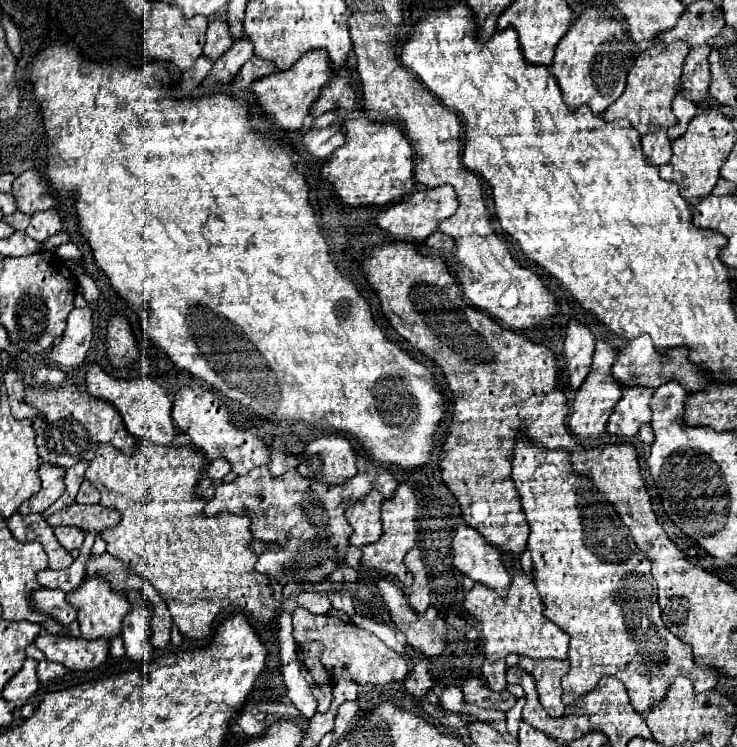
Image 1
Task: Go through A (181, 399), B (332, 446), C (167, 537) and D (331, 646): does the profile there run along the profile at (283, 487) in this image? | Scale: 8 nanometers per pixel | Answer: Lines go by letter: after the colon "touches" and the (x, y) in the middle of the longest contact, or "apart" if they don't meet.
A: touches (250, 470)
B: touches (323, 480)
C: touches (250, 523)
D: touches (311, 611)

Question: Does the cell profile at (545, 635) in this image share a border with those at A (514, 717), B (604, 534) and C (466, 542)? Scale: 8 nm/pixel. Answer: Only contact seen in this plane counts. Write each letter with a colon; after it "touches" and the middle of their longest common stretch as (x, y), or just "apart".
A: apart
B: touches (550, 619)
C: touches (496, 588)

